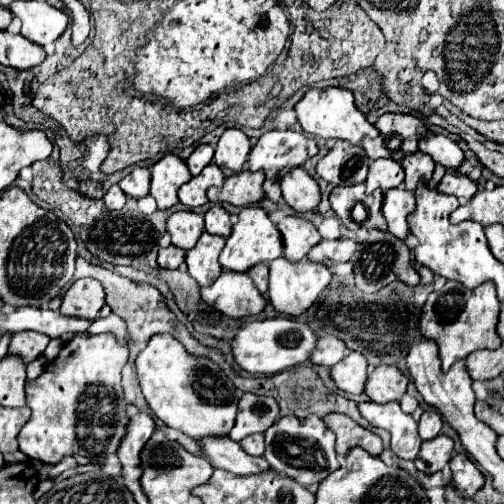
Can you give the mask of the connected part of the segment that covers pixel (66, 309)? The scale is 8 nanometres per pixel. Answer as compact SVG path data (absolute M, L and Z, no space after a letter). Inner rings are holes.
M77 279L63 295L59 311L63 315L97 319L103 305L105 305L105 291L101 283L95 279Z

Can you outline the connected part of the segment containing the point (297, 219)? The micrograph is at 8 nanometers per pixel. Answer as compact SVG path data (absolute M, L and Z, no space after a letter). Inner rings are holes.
M289 215L279 221L279 233L283 237L283 255L289 261L303 259L313 245L321 241L317 227L301 215Z

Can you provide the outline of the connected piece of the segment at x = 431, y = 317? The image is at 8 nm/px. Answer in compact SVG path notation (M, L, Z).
M447 281L441 289L433 291L421 313L419 329L425 337L433 339L439 345L441 367L447 371L457 359L465 359L469 353L477 349L497 349L501 345L501 337L497 333L497 317L499 317L499 299L495 293L495 283L481 283L477 289L467 289L459 281Z

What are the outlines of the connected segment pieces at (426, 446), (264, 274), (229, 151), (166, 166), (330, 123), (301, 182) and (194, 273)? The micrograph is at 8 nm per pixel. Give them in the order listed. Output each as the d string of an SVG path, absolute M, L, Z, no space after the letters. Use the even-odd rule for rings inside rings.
M437 435L431 441L425 441L421 445L419 455L415 457L415 467L423 473L435 473L447 467L449 459L453 457L453 439L447 435Z
M259 263L259 265L253 265L247 273L249 273L251 279L255 281L257 289L259 289L261 293L265 293L265 291L267 291L267 279L269 279L269 267L267 267L265 263Z
M229 127L229 129L225 129L225 133L221 135L221 139L217 143L215 163L219 165L219 169L223 171L225 177L235 175L243 169L243 163L247 161L249 151L251 151L249 137L241 129Z
M167 153L151 167L151 191L149 195L157 201L159 209L169 209L175 205L177 189L191 179L185 161L173 153Z
M329 87L329 89L309 89L303 99L295 105L297 121L305 133L323 137L323 139L345 139L353 145L361 143L365 135L377 137L379 131L365 119L365 115L357 109L353 93L343 87Z
M295 167L285 177L279 179L285 203L297 213L311 211L321 201L321 191L317 181L303 169Z
M203 231L197 245L187 251L189 275L199 283L199 287L207 287L219 277L221 265L217 259L223 245L225 245L223 237Z

